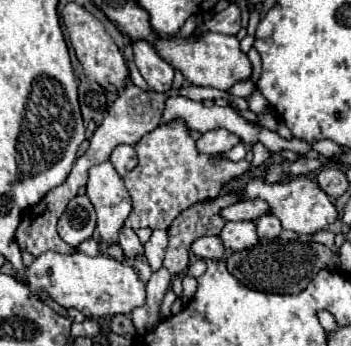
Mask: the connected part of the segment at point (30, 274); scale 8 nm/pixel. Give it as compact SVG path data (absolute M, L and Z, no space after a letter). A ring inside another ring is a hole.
M45 251L29 267L25 267L25 277L31 297L41 299L41 293L45 291L61 307L79 309L85 317L91 319L127 315L145 303L145 285L137 273L129 265L103 253L89 257L85 253L61 255Z

